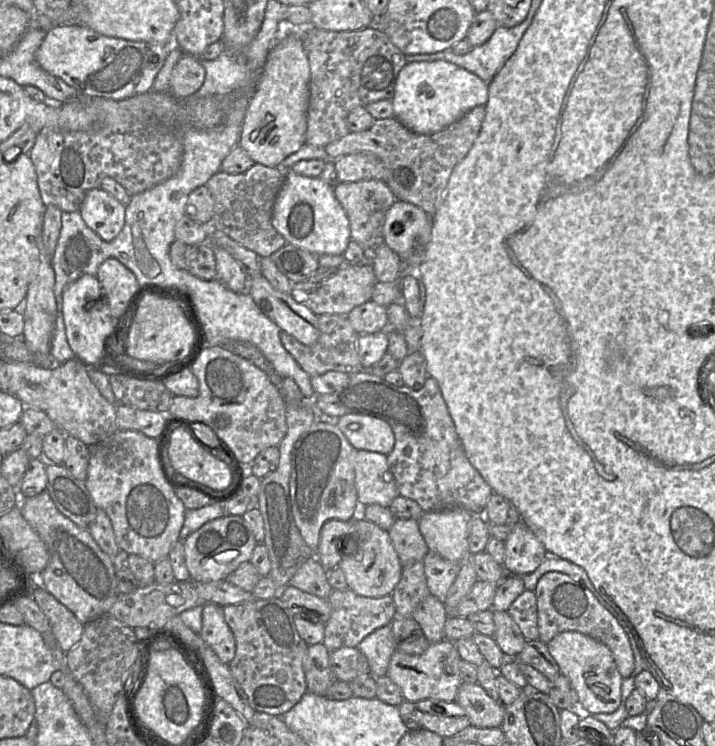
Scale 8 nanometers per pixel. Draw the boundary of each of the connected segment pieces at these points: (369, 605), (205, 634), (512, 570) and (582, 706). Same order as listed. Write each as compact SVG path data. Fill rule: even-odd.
M333 589L328 597L331 612L324 624L323 645L329 652L342 647L356 647L373 631L388 625L396 616L395 604L391 595L371 598L360 596L351 589Z
M206 603L202 610L199 636L214 651L220 661L228 665L235 656L235 637L224 619L223 607Z
M522 521L511 525L504 543L503 567L507 574L524 576L531 573L549 555L542 542Z
M563 631L548 643L548 650L578 694L578 709L583 713L612 713L621 702L623 677L607 645L578 631Z

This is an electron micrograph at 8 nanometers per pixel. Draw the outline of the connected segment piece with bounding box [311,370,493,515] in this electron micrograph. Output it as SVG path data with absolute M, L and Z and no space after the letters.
M362 370L351 374L349 382L342 389L331 394L316 395L311 402L316 407L317 413L329 420L334 421L347 414L359 413L387 422L394 434L394 446L386 457L398 492L401 496L415 501L424 512L459 508L472 514L484 515L487 501L493 493L492 488L467 459L434 378L428 376L421 389L413 390L404 385L392 385L386 382L384 377L378 377L368 370Z

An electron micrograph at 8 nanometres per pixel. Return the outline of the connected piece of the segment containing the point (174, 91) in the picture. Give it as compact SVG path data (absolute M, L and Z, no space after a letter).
M183 54L170 78L170 94L177 99L190 99L203 85L206 72L198 56Z

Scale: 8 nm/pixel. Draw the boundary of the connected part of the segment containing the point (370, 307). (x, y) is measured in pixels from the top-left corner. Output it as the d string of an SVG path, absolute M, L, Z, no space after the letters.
M371 299L354 307L348 312L347 317L358 335L386 330L389 325L387 308Z

